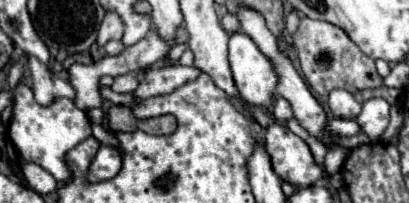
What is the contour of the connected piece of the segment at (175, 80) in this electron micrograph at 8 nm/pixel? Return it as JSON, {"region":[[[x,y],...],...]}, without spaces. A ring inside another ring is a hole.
{"region":[[[161,59],[146,71],[145,78],[134,94],[138,98],[172,94],[178,86],[194,82],[200,74],[202,72],[192,66],[183,66],[179,63],[171,65],[168,60]]]}

